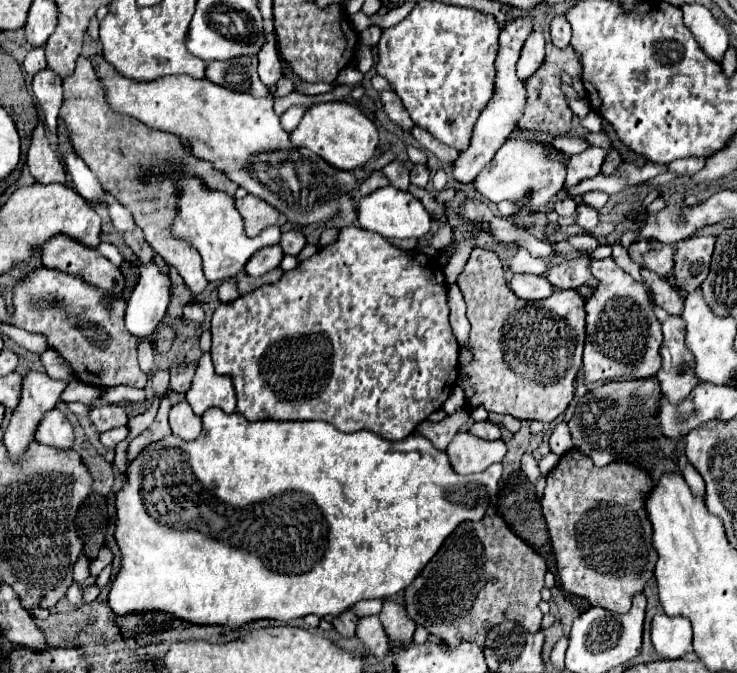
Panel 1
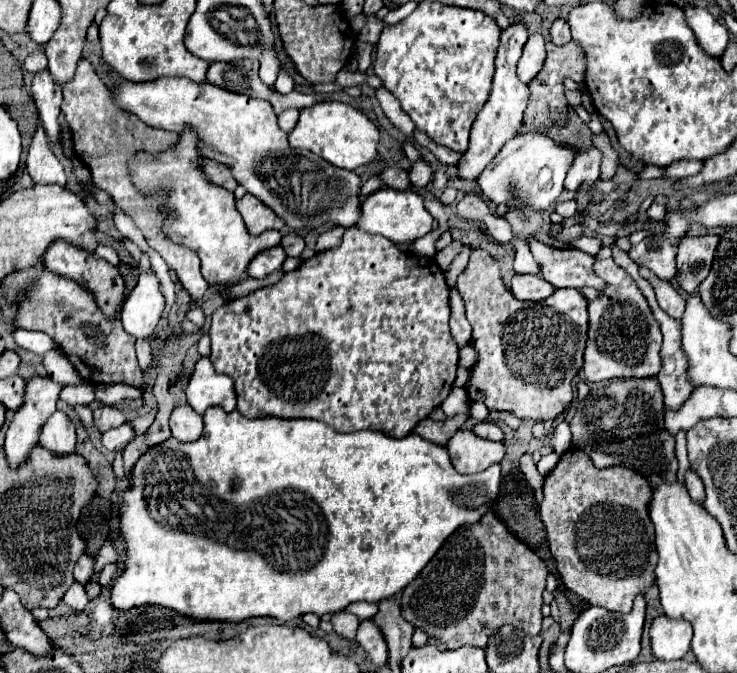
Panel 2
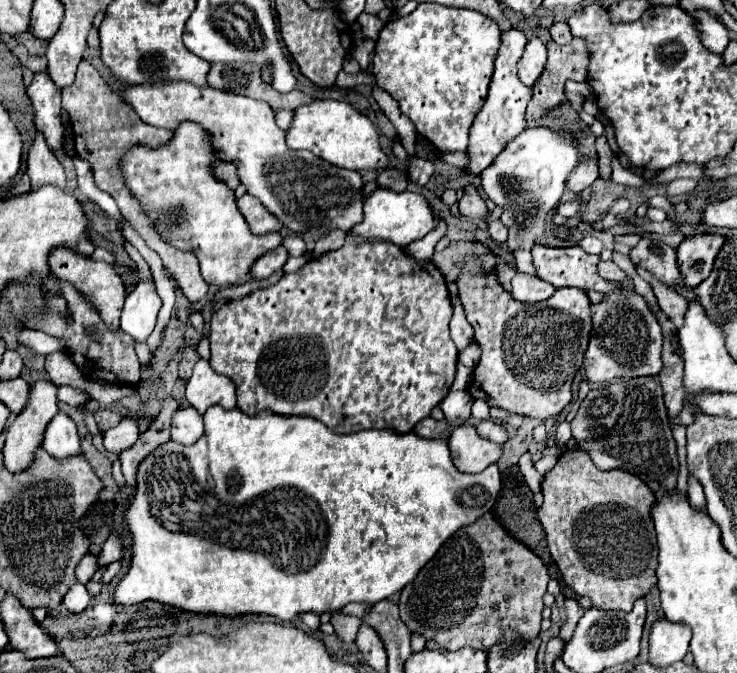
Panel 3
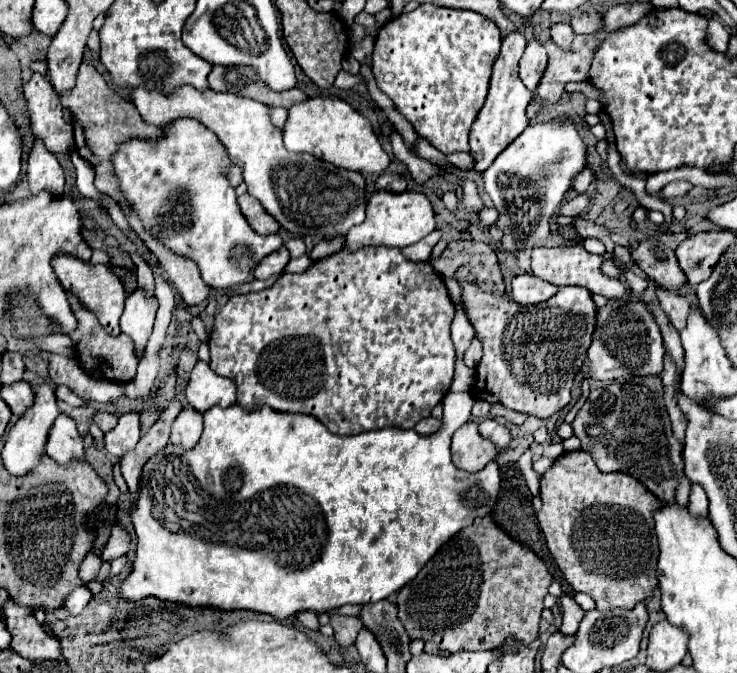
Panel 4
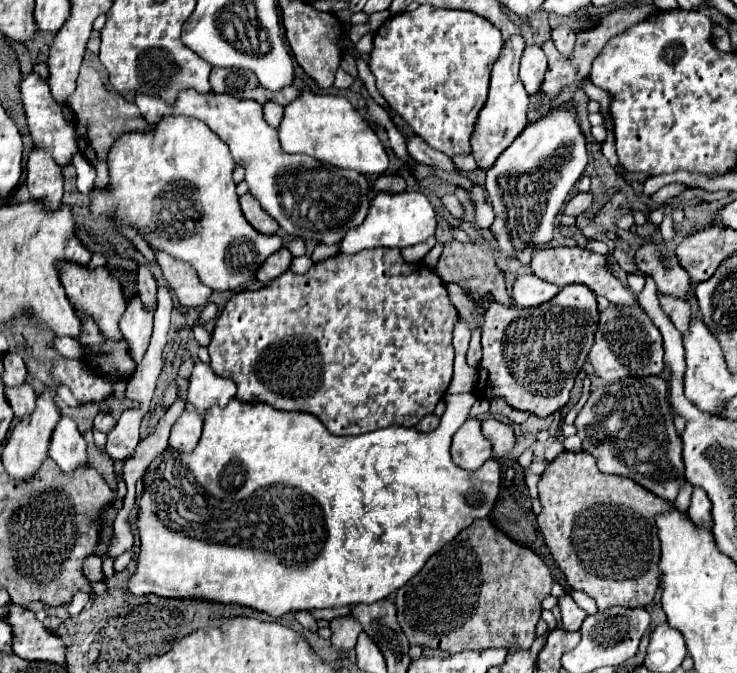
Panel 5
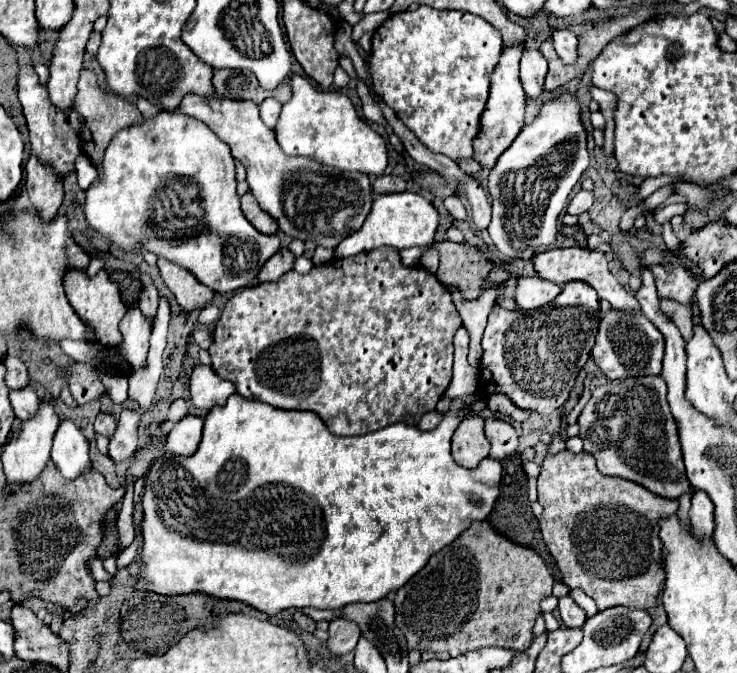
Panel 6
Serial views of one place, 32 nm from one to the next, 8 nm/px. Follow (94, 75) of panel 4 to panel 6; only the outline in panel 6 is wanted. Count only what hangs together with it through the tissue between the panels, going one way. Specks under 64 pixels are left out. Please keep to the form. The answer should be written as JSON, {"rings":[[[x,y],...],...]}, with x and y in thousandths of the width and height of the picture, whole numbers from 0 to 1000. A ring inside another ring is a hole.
{"rings":[[[111,104],[111,110],[109,110],[106,143],[103,143],[100,160],[117,175],[117,190],[111,193],[111,220],[114,220],[114,229],[122,232],[122,238],[125,238],[125,244],[130,250],[136,247],[136,229],[141,226],[141,220],[147,217],[152,202],[163,190],[171,190],[171,187],[193,178],[193,169],[187,166],[182,152],[174,152],[174,149],[168,149],[168,146],[163,146],[163,143],[157,143],[152,137],[138,137],[133,131],[128,107],[122,107],[122,104]]]}

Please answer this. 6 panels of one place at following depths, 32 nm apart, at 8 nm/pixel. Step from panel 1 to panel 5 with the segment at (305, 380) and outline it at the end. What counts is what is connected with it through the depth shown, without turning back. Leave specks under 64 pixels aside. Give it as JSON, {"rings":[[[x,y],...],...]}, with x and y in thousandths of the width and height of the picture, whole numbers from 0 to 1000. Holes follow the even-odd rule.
{"rings":[[[505,368],[505,371],[486,374],[483,380],[450,380],[450,383],[440,386],[440,389],[426,392],[415,407],[399,407],[399,404],[393,404],[393,401],[391,401],[391,404],[385,404],[385,410],[380,410],[380,413],[374,413],[372,419],[366,419],[366,422],[355,425],[353,431],[331,431],[331,434],[320,434],[320,437],[307,449],[307,455],[304,455],[304,461],[301,461],[301,467],[299,467],[299,470],[296,470],[296,475],[293,475],[293,484],[290,484],[290,493],[288,493],[288,508],[285,508],[285,514],[282,514],[282,523],[285,523],[285,532],[288,532],[285,544],[288,544],[288,550],[290,550],[296,559],[301,559],[301,562],[312,562],[312,565],[323,574],[320,588],[323,588],[326,594],[331,594],[331,597],[358,597],[358,600],[366,600],[369,606],[377,606],[377,609],[421,612],[421,615],[431,618],[431,621],[437,624],[437,630],[440,630],[450,645],[459,645],[459,648],[483,648],[483,645],[497,645],[497,642],[516,639],[516,636],[524,636],[524,633],[532,633],[532,630],[543,630],[543,633],[564,633],[564,630],[567,630],[578,615],[589,612],[589,606],[592,606],[594,594],[600,594],[600,591],[602,591],[602,585],[605,585],[605,579],[608,579],[608,574],[611,574],[611,565],[613,565],[613,538],[616,538],[613,490],[616,490],[619,478],[621,478],[621,464],[619,464],[619,458],[613,455],[613,449],[611,449],[611,440],[608,440],[608,434],[605,434],[605,425],[600,422],[600,416],[597,416],[597,413],[594,413],[583,398],[578,398],[575,392],[551,392],[551,389],[545,386],[545,380],[543,380],[543,371],[540,371],[540,368]]]}

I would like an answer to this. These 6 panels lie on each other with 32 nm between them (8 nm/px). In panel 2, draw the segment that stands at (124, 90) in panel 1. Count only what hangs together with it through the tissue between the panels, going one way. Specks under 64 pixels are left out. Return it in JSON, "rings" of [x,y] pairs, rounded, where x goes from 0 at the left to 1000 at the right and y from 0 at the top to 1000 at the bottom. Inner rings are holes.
{"rings":[[[217,116],[206,125],[179,125],[179,122],[163,122],[155,134],[157,152],[163,152],[166,160],[174,160],[182,166],[195,184],[244,196],[250,187],[261,187],[271,199],[271,220],[274,229],[296,238],[301,244],[315,247],[315,259],[342,291],[355,297],[369,315],[374,315],[377,324],[385,327],[399,345],[410,345],[434,336],[478,336],[483,333],[488,315],[491,315],[491,297],[488,297],[488,262],[475,253],[456,250],[437,238],[434,232],[418,226],[418,223],[399,223],[391,217],[388,196],[377,190],[374,169],[369,158],[361,149],[347,149],[339,143],[326,143],[318,137],[304,137],[301,131],[293,131],[282,122],[266,125],[250,116]],[[464,315],[472,318],[469,330],[464,330]]]}

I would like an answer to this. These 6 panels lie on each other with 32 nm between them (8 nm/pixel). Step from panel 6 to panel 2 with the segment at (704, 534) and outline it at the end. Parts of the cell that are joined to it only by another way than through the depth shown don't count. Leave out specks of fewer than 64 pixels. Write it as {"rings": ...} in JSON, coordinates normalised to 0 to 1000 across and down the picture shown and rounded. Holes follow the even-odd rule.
{"rings":[[[934,698],[931,704],[931,725],[934,725],[934,734],[939,740],[939,746],[944,749],[953,749],[955,746],[955,722],[953,722],[953,713]]]}

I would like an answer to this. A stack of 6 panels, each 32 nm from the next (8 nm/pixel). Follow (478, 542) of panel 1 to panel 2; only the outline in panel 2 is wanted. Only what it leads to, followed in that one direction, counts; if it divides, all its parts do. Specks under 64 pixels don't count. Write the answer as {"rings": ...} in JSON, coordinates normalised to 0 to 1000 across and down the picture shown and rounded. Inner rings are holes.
{"rings":[[[662,761],[662,764],[657,764],[646,779],[630,779],[630,782],[624,782],[624,785],[600,808],[600,814],[592,820],[592,826],[589,826],[589,829],[575,841],[575,847],[564,856],[564,862],[556,865],[556,868],[548,874],[545,892],[543,892],[543,903],[545,903],[545,915],[548,915],[551,924],[556,924],[562,933],[575,936],[575,939],[581,942],[581,948],[589,948],[594,957],[600,957],[600,960],[608,963],[608,966],[619,966],[619,963],[624,963],[624,960],[630,960],[630,957],[646,960],[646,963],[659,963],[659,960],[665,957],[662,951],[668,948],[668,942],[673,942],[673,936],[678,936],[684,927],[695,927],[697,933],[708,936],[708,939],[716,942],[716,945],[730,945],[730,942],[733,942],[733,924],[735,924],[735,909],[733,909],[733,903],[735,903],[735,880],[741,877],[741,859],[744,859],[744,847],[741,847],[741,838],[735,835],[735,829],[730,829],[711,805],[700,802],[700,799],[689,790],[689,785],[670,767],[670,761]]]}

